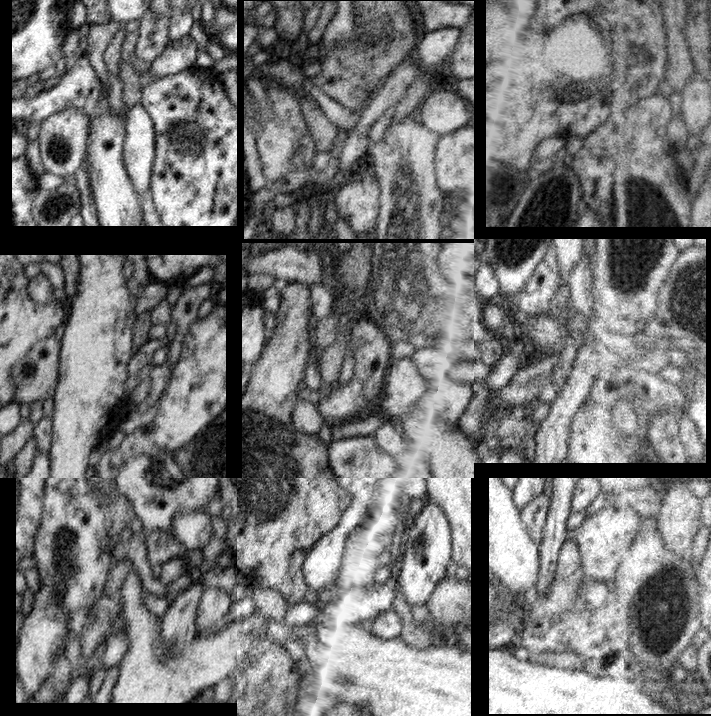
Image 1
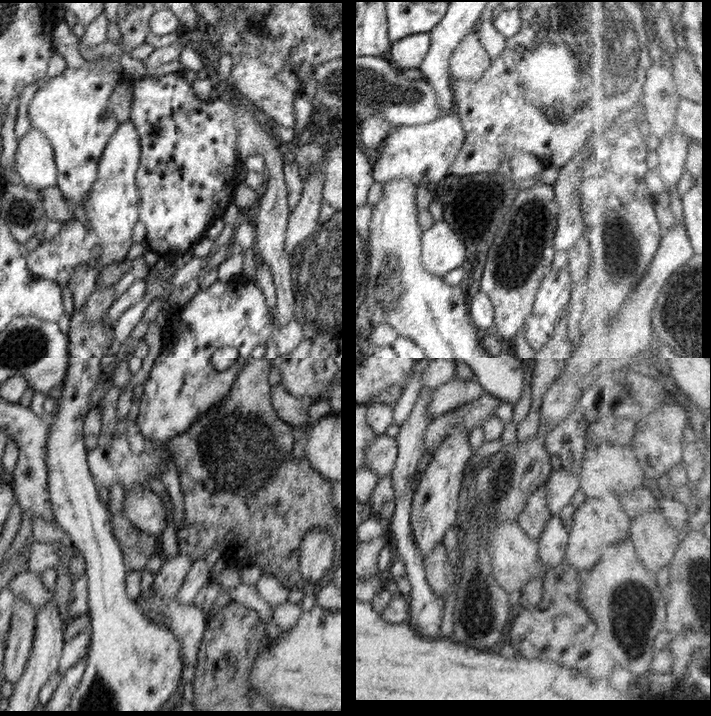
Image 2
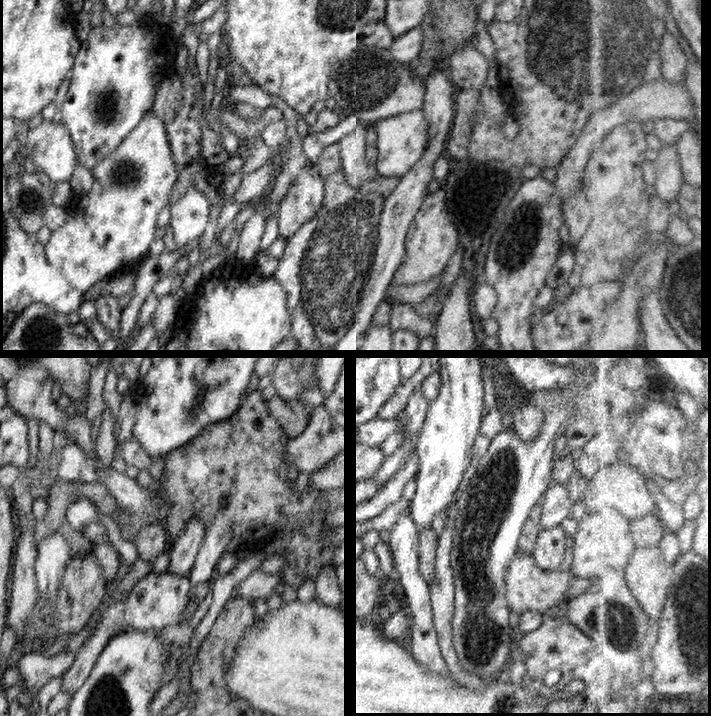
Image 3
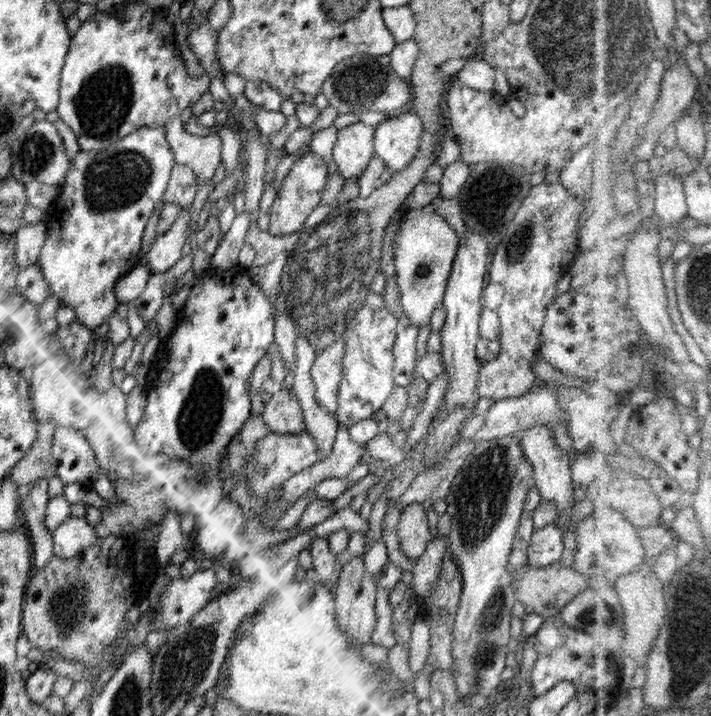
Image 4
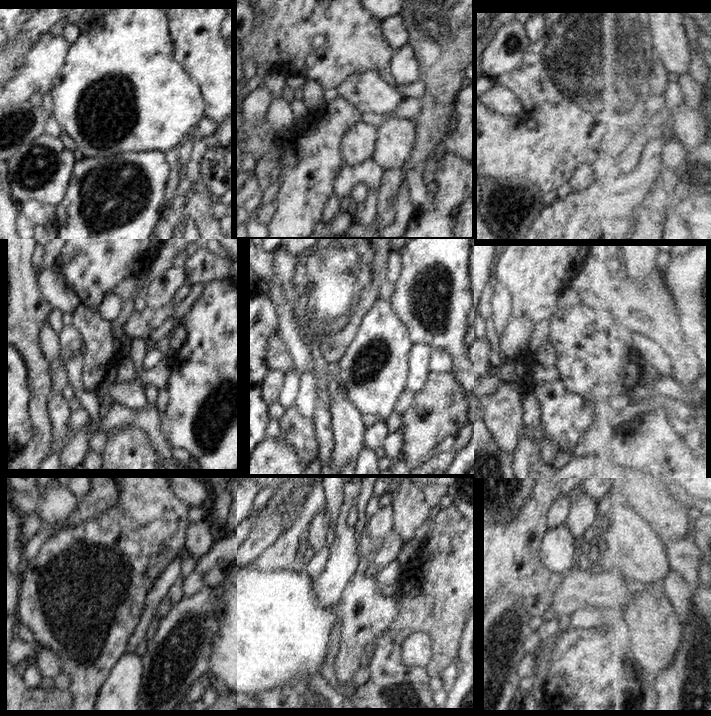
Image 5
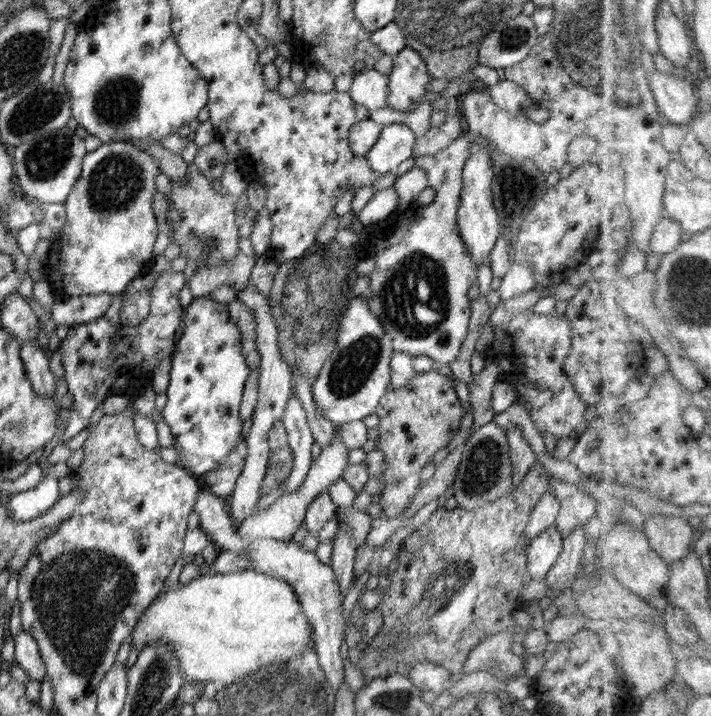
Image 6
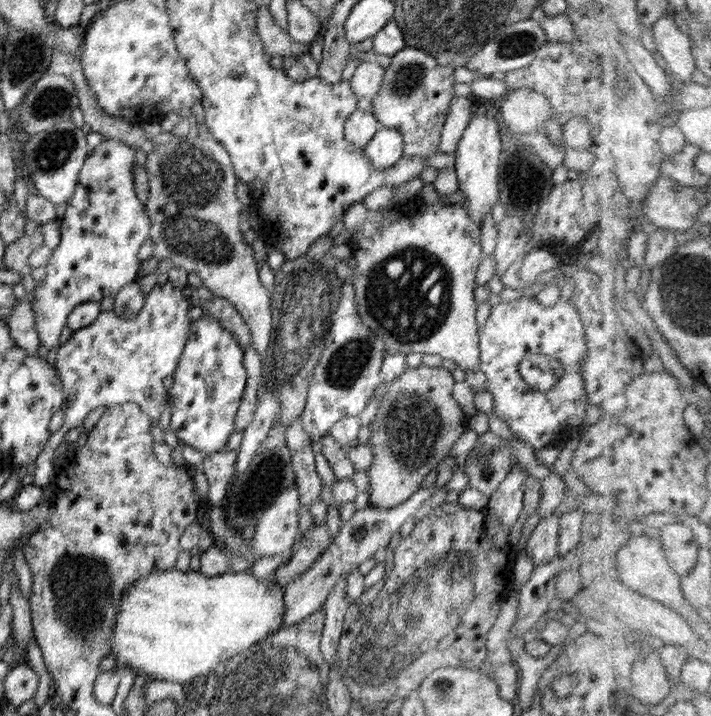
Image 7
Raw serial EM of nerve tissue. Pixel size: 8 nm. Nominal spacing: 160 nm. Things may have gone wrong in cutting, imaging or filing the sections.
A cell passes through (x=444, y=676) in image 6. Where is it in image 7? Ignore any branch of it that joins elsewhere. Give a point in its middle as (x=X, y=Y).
(x=462, y=696)

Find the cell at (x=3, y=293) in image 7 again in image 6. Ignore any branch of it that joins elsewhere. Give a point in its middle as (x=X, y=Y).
(x=17, y=316)

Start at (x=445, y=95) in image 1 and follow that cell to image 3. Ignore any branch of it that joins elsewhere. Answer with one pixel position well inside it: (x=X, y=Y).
(x=366, y=82)

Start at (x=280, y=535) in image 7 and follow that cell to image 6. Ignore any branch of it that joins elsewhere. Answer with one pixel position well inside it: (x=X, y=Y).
(x=301, y=439)

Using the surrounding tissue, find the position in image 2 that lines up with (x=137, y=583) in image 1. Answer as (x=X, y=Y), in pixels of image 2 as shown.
(x=109, y=585)

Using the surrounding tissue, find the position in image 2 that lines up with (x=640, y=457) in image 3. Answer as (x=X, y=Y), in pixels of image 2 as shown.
(x=642, y=444)

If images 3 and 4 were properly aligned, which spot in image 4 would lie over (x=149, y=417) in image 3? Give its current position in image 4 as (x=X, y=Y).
(x=155, y=412)

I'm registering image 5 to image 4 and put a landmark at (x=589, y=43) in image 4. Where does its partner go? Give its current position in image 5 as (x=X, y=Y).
(x=597, y=62)

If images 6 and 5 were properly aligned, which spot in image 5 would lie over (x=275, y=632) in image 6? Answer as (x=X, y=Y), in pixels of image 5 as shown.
(x=274, y=623)

